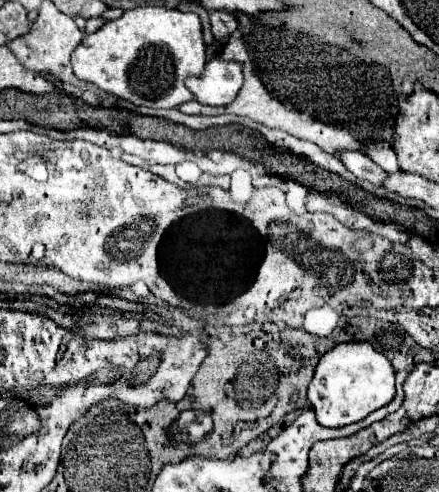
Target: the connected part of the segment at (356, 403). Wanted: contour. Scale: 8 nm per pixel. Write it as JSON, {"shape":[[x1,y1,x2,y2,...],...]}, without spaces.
{"shape":[[366,341,338,343,324,353,308,387,308,401,322,427,344,427,388,405,394,399,394,369,390,361]]}

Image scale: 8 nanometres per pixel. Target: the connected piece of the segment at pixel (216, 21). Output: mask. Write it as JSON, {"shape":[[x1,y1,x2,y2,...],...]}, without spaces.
{"shape":[[212,11,210,13,210,25,212,35,216,41,226,41,236,31,236,19,228,11]]}

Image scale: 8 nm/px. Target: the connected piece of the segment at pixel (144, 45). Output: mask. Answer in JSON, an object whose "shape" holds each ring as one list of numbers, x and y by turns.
{"shape":[[156,5,136,7,122,13,122,17,106,21,98,31,86,35,78,47,72,51,74,75,88,81,102,91,126,99,134,105,170,109,184,101,192,101,194,95,186,87,188,77,202,77,206,65,206,45,202,39,202,25,196,13,182,13,178,9,166,9]]}

